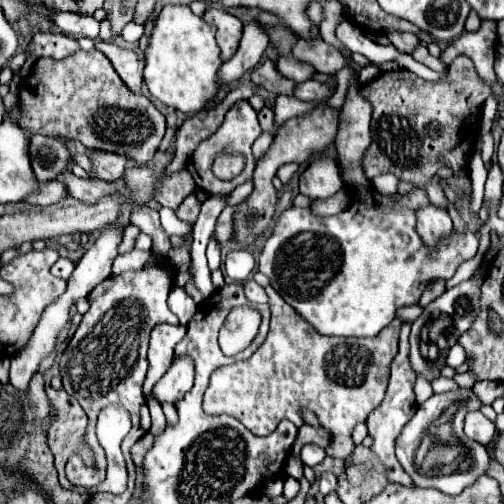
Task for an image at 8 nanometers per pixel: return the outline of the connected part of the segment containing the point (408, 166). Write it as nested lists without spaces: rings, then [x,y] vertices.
[[[457,57],[443,83],[431,83],[407,69],[397,69],[385,71],[371,83],[361,85],[359,93],[373,107],[373,143],[363,159],[367,179],[393,173],[399,179],[425,185],[441,167],[451,167],[467,175],[469,153],[479,135],[479,105],[491,95],[491,87],[475,75],[471,59]]]

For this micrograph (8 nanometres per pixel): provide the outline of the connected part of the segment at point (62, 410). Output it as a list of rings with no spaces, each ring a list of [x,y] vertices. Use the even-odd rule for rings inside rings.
[[[47,387],[47,395],[49,401],[55,409],[57,419],[53,421],[53,425],[47,431],[47,441],[51,447],[51,453],[55,455],[55,465],[59,471],[59,483],[69,489],[69,491],[77,491],[77,493],[95,493],[97,489],[85,489],[85,487],[77,487],[73,483],[67,481],[65,477],[65,463],[73,453],[81,453],[85,459],[91,457],[89,449],[81,445],[81,439],[85,435],[85,427],[87,427],[87,415],[81,409],[81,405],[77,403],[75,397],[71,397],[65,389],[53,389]]]

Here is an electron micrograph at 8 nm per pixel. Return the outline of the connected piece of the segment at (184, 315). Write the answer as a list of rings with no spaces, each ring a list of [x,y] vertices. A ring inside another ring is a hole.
[[[173,287],[169,293],[169,309],[179,317],[181,325],[187,325],[195,315],[197,305],[181,287]]]

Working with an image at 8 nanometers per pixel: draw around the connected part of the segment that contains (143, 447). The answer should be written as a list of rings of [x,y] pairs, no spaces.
[[[149,433],[143,435],[143,439],[139,439],[139,441],[131,447],[131,459],[133,459],[133,463],[135,463],[137,467],[141,465],[145,453],[149,451],[149,447],[151,447],[151,435],[149,435]]]

